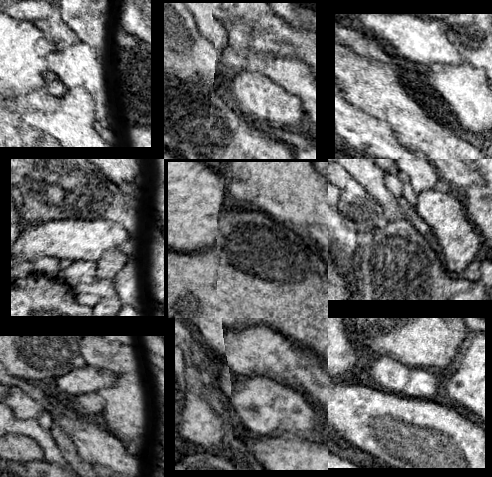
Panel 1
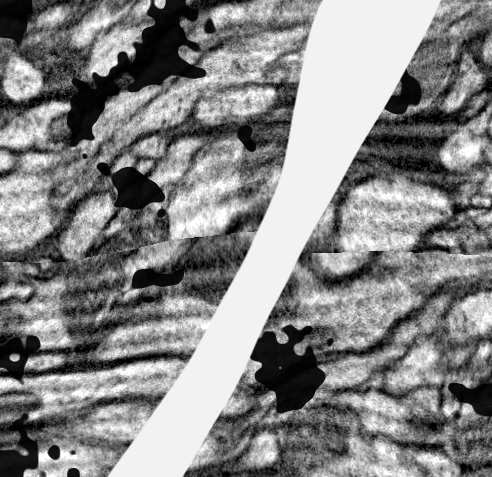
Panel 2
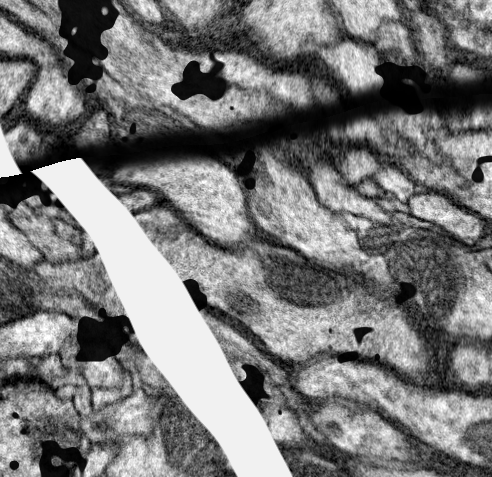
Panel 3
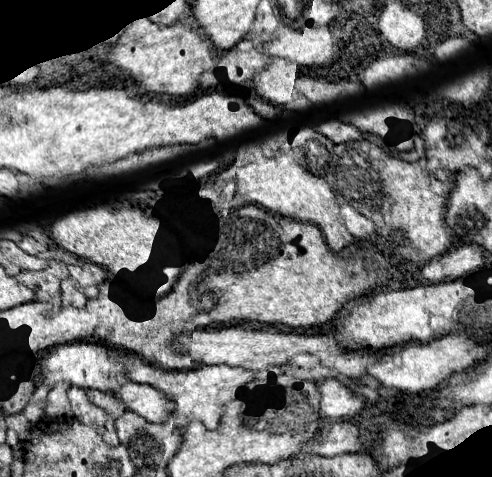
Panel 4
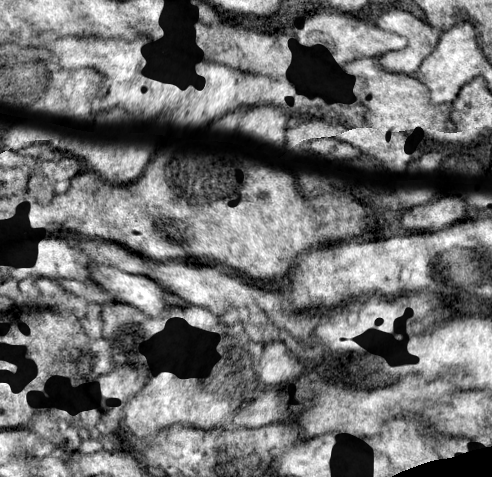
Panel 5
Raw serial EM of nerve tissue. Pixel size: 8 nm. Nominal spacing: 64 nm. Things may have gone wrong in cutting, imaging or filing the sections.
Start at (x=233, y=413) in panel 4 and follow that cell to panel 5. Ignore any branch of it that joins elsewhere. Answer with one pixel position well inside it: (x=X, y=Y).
(x=219, y=379)

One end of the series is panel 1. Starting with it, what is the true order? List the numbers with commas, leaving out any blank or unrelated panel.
1, 3, 2, 5, 4

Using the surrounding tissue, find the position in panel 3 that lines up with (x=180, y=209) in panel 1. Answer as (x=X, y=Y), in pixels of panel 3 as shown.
(x=213, y=204)

